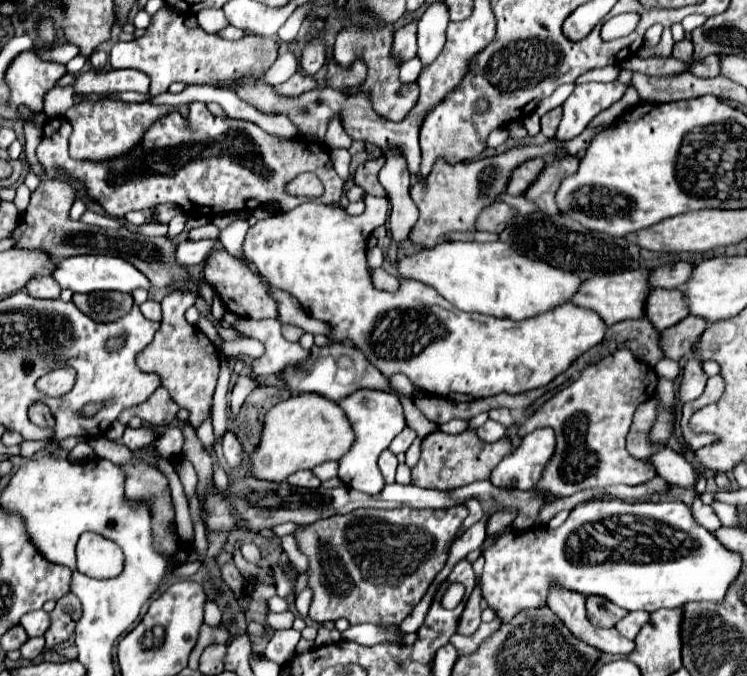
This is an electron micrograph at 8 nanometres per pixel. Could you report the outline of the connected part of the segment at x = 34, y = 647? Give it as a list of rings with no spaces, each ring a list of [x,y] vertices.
[[[29,638],[23,646],[21,646],[21,658],[25,660],[35,660],[41,654],[43,648],[43,638]]]

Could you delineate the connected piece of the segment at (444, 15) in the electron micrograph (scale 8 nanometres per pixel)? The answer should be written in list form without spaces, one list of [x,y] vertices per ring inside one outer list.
[[[433,2],[427,6],[423,16],[419,18],[417,30],[417,56],[423,66],[435,60],[445,44],[445,28],[449,24],[449,6],[445,2]]]

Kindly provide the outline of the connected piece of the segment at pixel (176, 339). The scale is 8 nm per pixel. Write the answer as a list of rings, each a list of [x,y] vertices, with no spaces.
[[[171,292],[163,298],[161,310],[161,328],[157,330],[153,342],[143,350],[143,354],[137,356],[139,368],[147,372],[157,372],[161,376],[161,384],[169,390],[171,398],[185,410],[189,410],[189,416],[193,420],[193,426],[199,428],[211,410],[211,398],[217,384],[219,374],[219,356],[209,338],[197,328],[191,326],[185,320],[185,310],[195,304],[195,296],[191,292]]]

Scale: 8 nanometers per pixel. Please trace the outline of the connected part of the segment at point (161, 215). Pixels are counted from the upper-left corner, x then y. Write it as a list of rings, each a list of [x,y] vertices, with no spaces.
[[[161,204],[161,206],[157,206],[157,218],[159,218],[159,222],[169,222],[173,216],[177,216],[179,214],[179,206],[173,206],[173,204]]]

